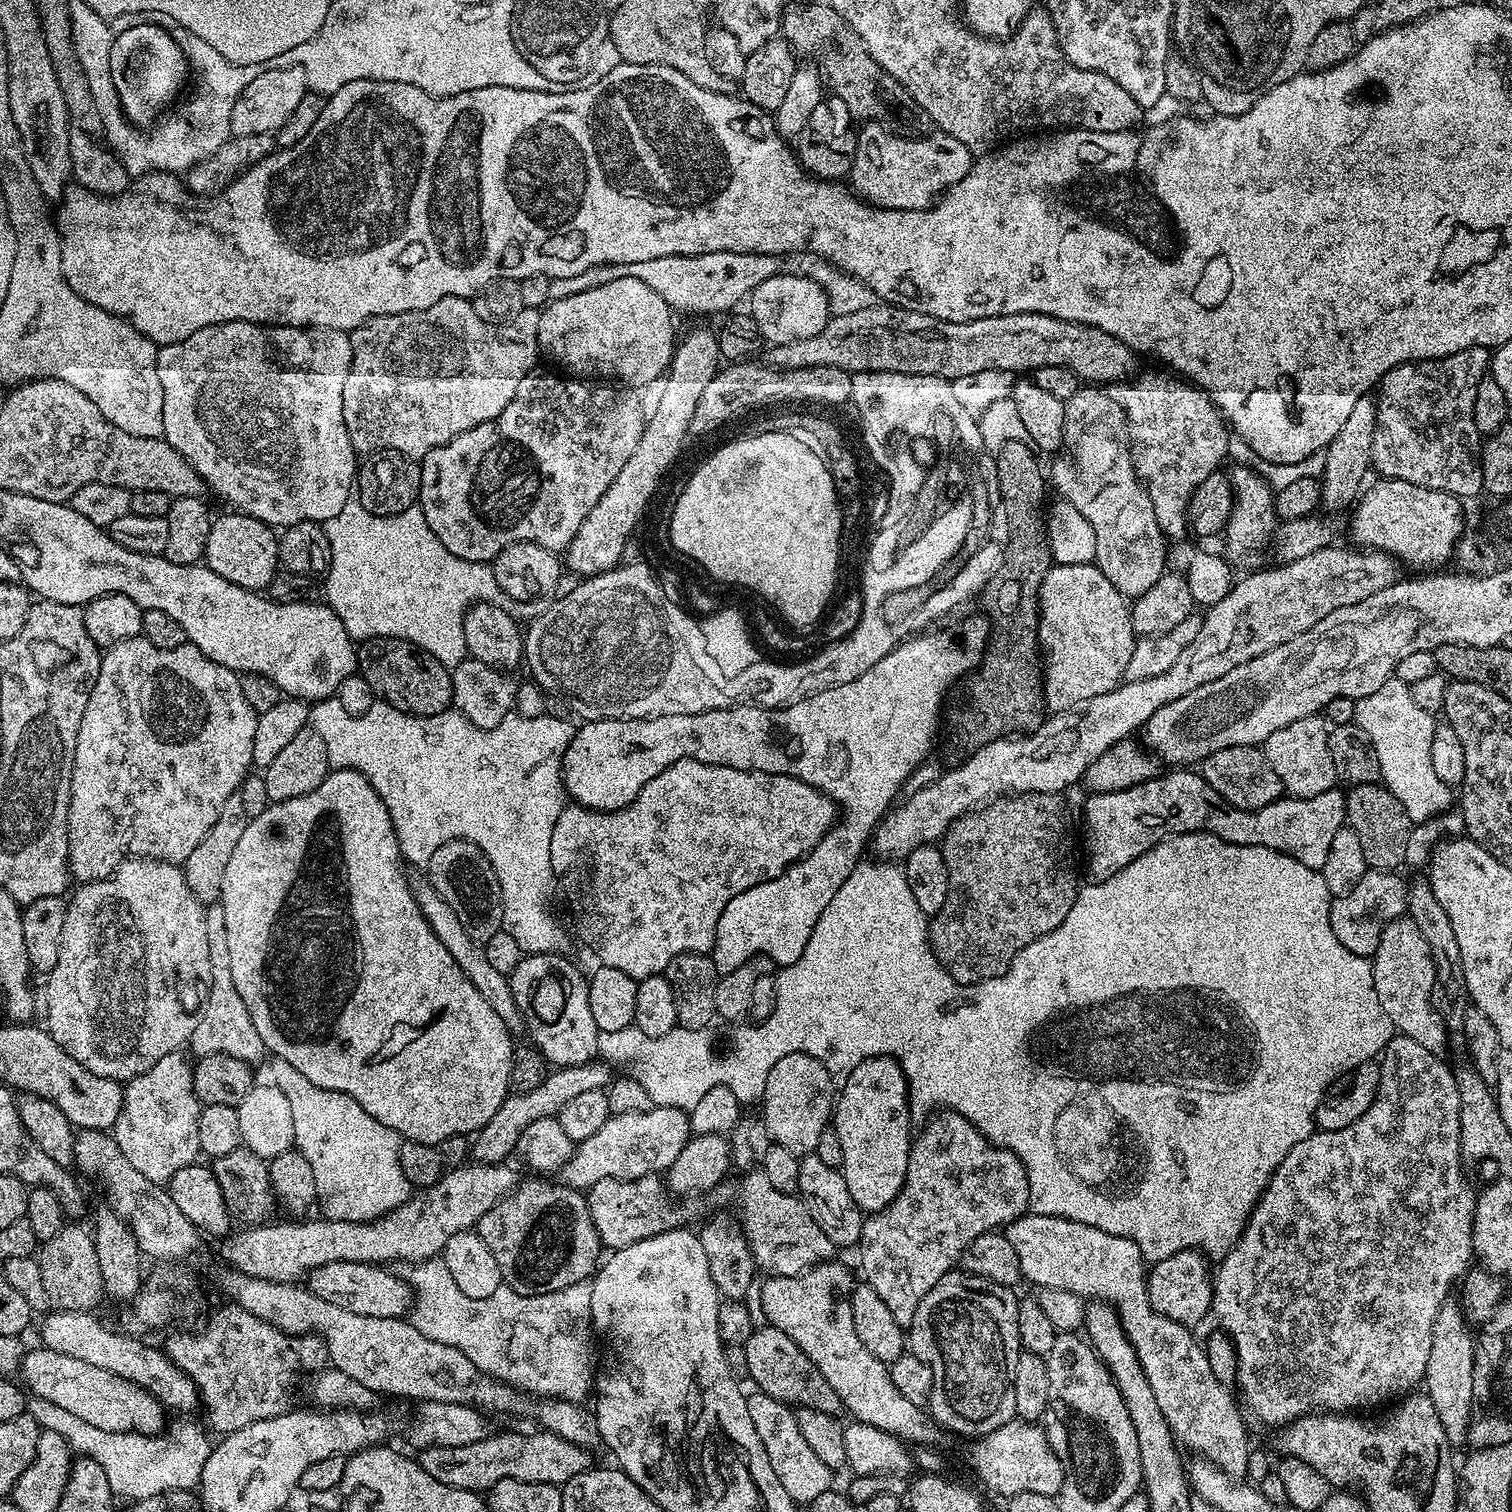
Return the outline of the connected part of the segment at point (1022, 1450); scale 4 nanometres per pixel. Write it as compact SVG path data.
M1014 1418L998 1430L973 1439L972 1468L976 1476L1001 1498L1014 1494L1046 1494L1059 1497L1064 1471L1039 1423Z

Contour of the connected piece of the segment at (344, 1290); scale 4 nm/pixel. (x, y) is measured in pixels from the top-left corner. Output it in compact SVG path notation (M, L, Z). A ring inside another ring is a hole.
M330 1262L326 1266L318 1266L307 1273L306 1284L318 1294L318 1298L326 1298L326 1302L334 1302L334 1306L342 1306L342 1310L350 1310L353 1314L366 1314L366 1318L404 1318L409 1315L414 1293L407 1279L388 1272L387 1267L366 1262Z

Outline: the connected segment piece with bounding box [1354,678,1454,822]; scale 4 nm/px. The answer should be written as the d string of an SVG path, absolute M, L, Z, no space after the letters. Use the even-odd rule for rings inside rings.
M1390 678L1374 690L1374 694L1366 694L1355 701L1356 714L1354 722L1370 738L1374 746L1374 754L1378 754L1380 780L1393 796L1402 802L1402 810L1406 810L1409 820L1432 820L1439 812L1453 807L1454 792L1438 774L1434 774L1434 765L1430 762L1430 742L1434 736L1437 721L1433 713L1427 712L1414 702L1409 685Z

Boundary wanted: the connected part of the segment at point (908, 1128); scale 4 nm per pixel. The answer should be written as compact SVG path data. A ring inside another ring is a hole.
M875 1056L858 1062L843 1077L841 1086L834 1096L834 1107L830 1121L831 1131L838 1134L838 1142L842 1142L842 1162L840 1168L846 1178L846 1186L850 1190L850 1198L860 1211L865 1214L880 1212L902 1190L908 1165L908 1155L912 1149L914 1117L908 1107L908 1079L904 1076L902 1066L893 1056Z

